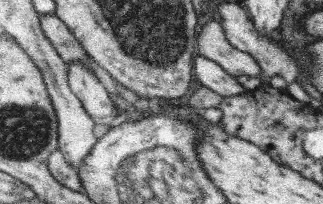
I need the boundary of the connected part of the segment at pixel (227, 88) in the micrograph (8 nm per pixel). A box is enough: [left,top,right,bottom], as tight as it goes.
[194,56,249,97]

